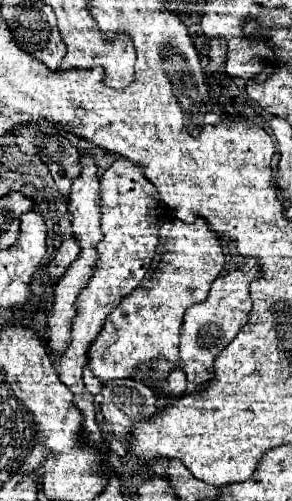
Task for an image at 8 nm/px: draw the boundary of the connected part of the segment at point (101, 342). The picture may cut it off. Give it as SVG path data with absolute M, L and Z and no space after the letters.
M198 218L194 224L184 224L180 220L170 220L170 222L162 224L160 242L156 246L156 256L152 260L150 272L146 272L146 276L138 284L138 288L134 288L134 292L130 296L126 296L110 312L110 316L106 318L106 324L102 326L102 332L96 336L96 340L90 346L90 364L88 366L94 372L94 376L100 378L102 382L108 382L114 378L128 378L132 372L136 372L138 364L150 362L158 356L164 356L170 362L174 362L174 370L166 378L164 392L172 394L172 396L184 394L186 392L186 374L178 366L178 362L180 362L178 338L180 338L182 318L184 318L184 312L188 306L208 298L210 286L220 276L222 268L224 268L224 254L222 254L220 240L216 238L216 234L208 228L208 224L202 218Z

